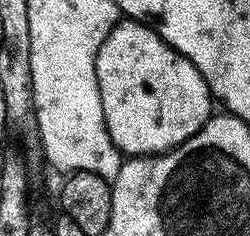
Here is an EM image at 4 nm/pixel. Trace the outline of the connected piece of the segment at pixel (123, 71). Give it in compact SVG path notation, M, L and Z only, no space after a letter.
M120 19L97 55L97 83L111 142L131 157L168 153L213 115L213 98L201 71L141 21Z

